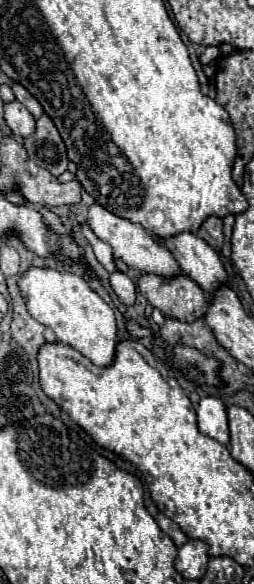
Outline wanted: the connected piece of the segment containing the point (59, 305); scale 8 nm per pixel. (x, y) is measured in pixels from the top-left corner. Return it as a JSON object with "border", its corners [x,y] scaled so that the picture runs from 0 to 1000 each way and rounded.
{"border":[[[114,457],[67,481],[98,512],[106,533],[154,553],[201,560],[232,587],[311,598],[358,622],[406,628],[437,625],[461,591],[461,557],[445,529],[343,488],[311,471],[224,464],[193,457]]]}

